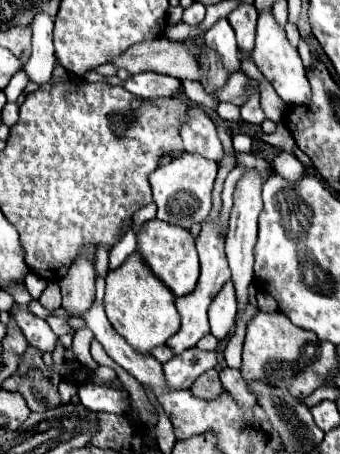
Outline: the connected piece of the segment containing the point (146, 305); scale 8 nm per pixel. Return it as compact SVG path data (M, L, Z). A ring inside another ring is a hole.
M133 252L117 270L107 274L103 302L111 326L141 354L151 354L153 348L163 346L179 330L179 314L173 292L149 272L137 252Z

